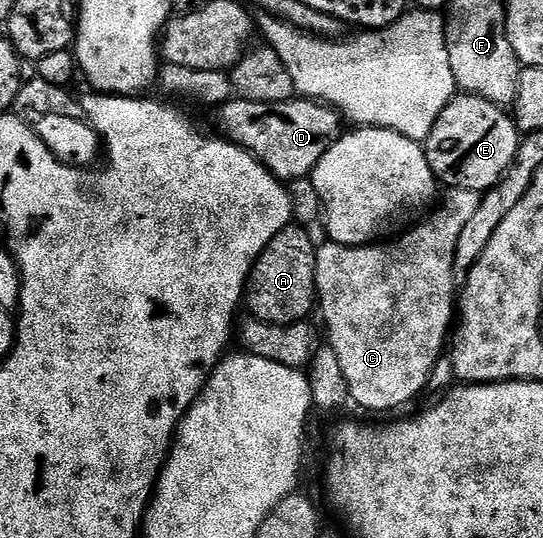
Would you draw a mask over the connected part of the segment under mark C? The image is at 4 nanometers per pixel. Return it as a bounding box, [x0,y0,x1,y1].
[316,187,482,411]

